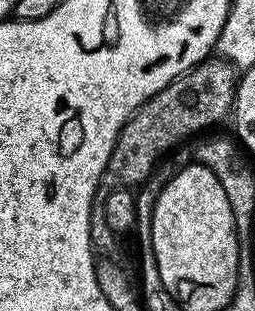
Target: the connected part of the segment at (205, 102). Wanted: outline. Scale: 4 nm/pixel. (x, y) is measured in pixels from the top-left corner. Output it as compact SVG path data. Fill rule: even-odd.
M209 56L181 78L176 78L162 92L150 96L132 113L112 149L110 160L100 177L99 193L136 188L145 183L156 170L157 163L191 134L203 135L224 117L233 113L236 104L237 67L219 56Z

